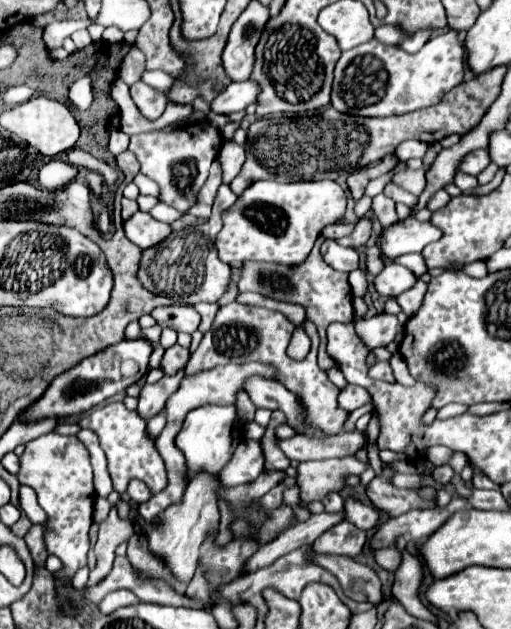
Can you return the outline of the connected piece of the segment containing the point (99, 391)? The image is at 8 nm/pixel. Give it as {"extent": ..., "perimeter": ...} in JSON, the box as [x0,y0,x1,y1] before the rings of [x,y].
{"extent":[20,338,152,422],"perimeter":[[[146,338],[122,340],[122,342],[106,348],[104,352],[96,352],[94,356],[88,356],[86,360],[78,362],[74,368],[58,374],[50,382],[46,392],[20,414],[20,420],[36,422],[36,420],[44,420],[44,418],[64,420],[70,416],[80,416],[80,414],[92,410],[94,406],[98,406],[100,402],[104,402],[106,398],[110,398],[118,392],[124,392],[128,386],[132,386],[146,374],[150,350],[152,350],[150,346],[152,344],[146,342]]]}

